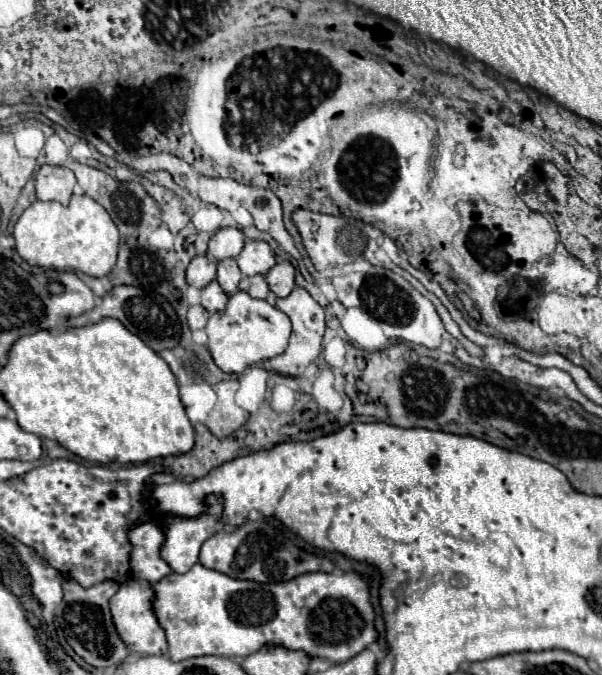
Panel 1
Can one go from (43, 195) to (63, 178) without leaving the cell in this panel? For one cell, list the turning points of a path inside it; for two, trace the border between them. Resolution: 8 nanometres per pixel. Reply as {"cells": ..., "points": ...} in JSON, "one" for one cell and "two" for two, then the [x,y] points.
{"cells":"one","points":[[53,185]]}

